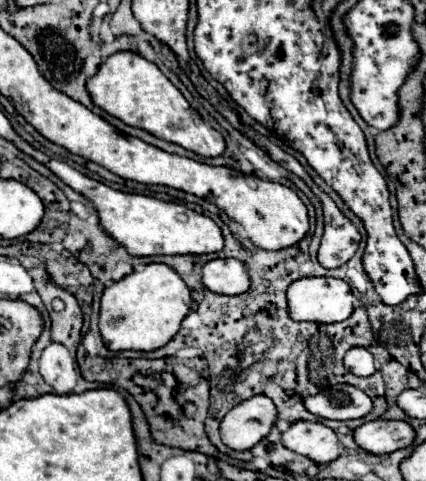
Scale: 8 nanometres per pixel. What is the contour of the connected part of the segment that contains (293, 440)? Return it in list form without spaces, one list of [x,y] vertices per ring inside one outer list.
[[[298,420],[292,422],[286,432],[282,432],[282,444],[318,464],[332,462],[340,456],[338,438],[332,428],[320,422],[306,422]]]

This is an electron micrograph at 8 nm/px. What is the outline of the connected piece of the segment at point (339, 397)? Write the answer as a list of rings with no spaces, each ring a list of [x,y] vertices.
[[[336,384],[316,396],[308,396],[304,406],[308,412],[330,420],[364,418],[374,408],[370,396],[350,384]]]

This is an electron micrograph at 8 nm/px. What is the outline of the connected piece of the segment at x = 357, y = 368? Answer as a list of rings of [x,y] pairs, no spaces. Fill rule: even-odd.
[[[350,348],[344,358],[344,366],[356,376],[372,376],[376,372],[374,356],[366,348]]]

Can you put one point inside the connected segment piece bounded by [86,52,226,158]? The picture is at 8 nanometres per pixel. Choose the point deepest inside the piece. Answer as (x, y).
(133, 89)

